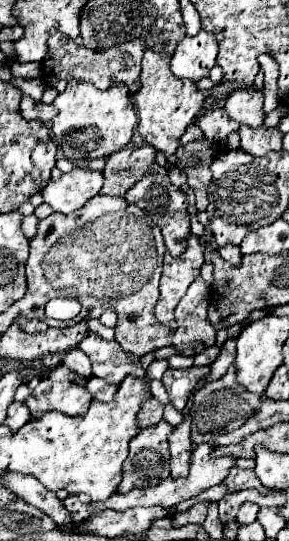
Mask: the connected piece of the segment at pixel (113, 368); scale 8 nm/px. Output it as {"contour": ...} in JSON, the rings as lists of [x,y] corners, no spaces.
{"contour":[[[91,333],[85,337],[77,349],[87,353],[93,365],[95,377],[101,377],[111,383],[121,383],[127,375],[143,377],[145,369],[141,367],[141,359],[133,357],[133,353],[127,353],[117,345],[117,341],[105,341],[97,333]]]}

